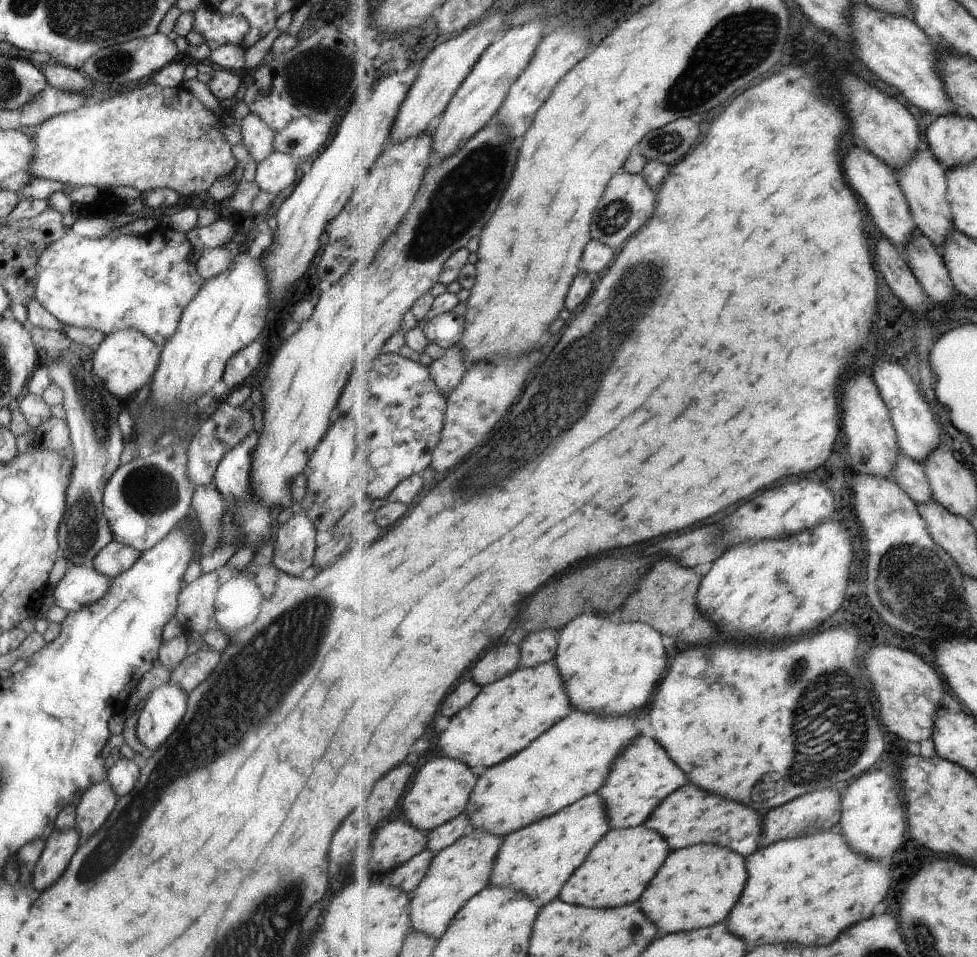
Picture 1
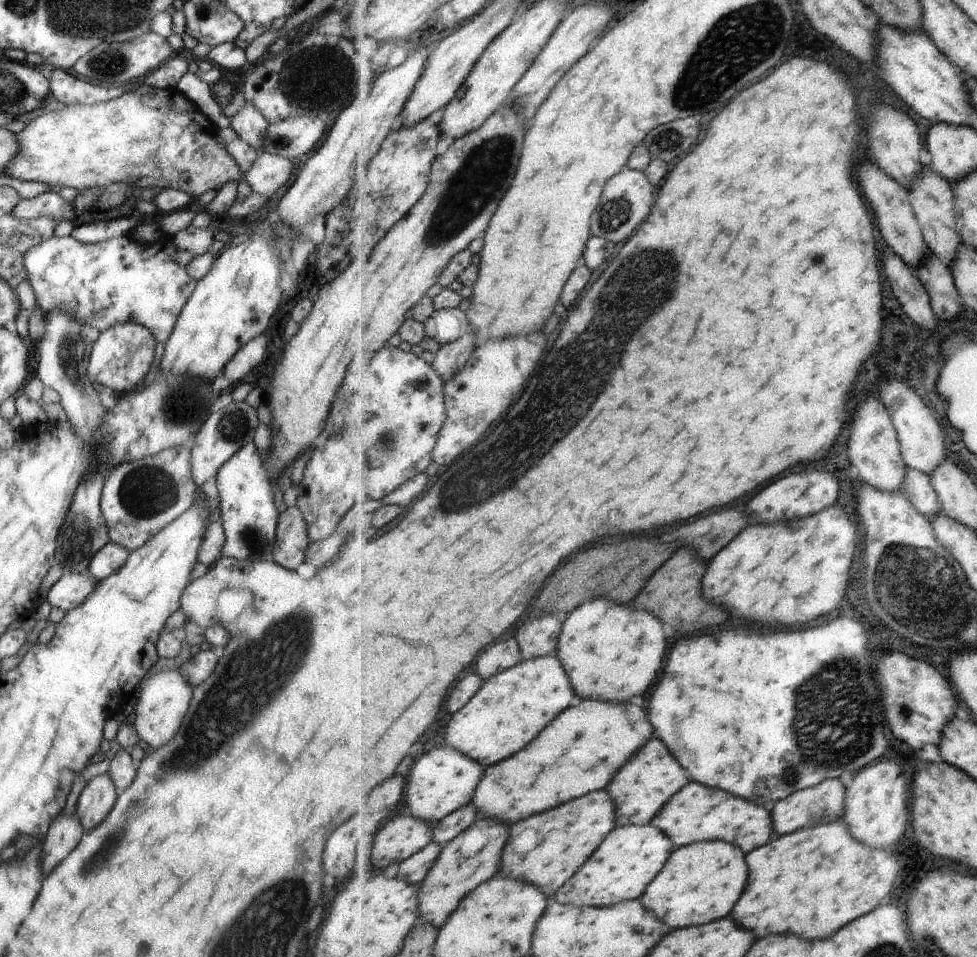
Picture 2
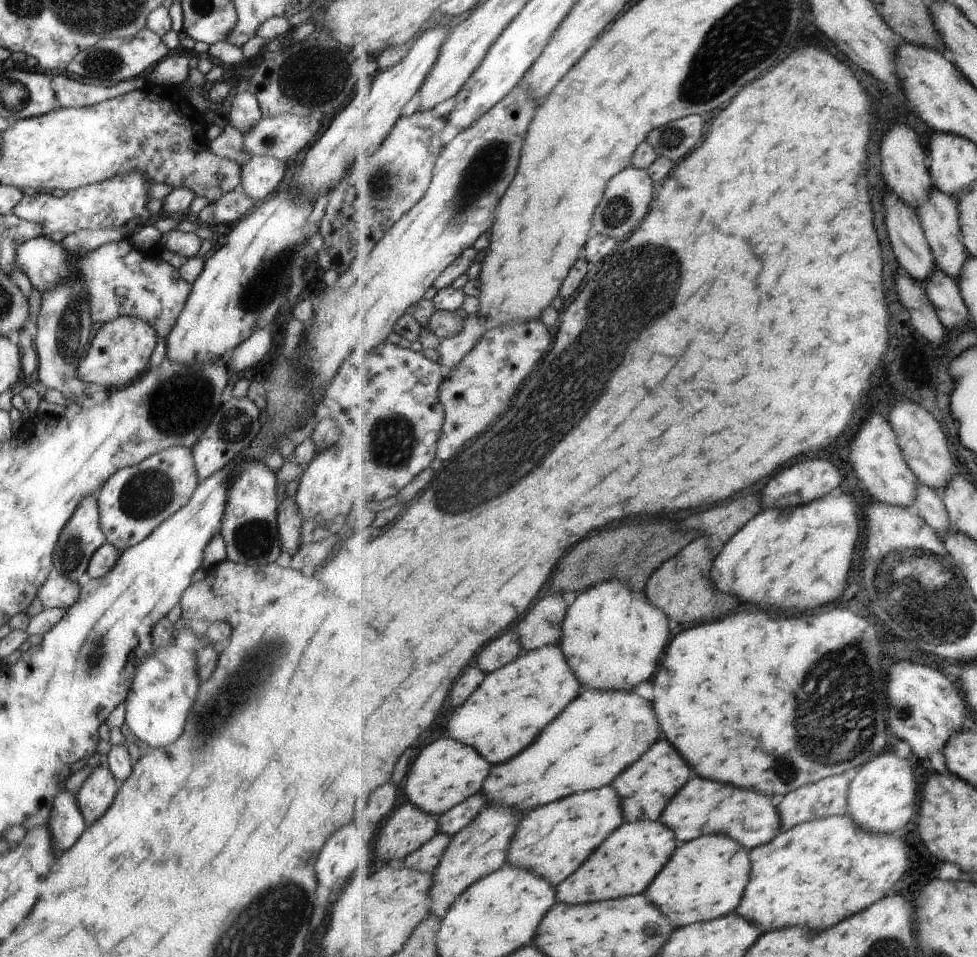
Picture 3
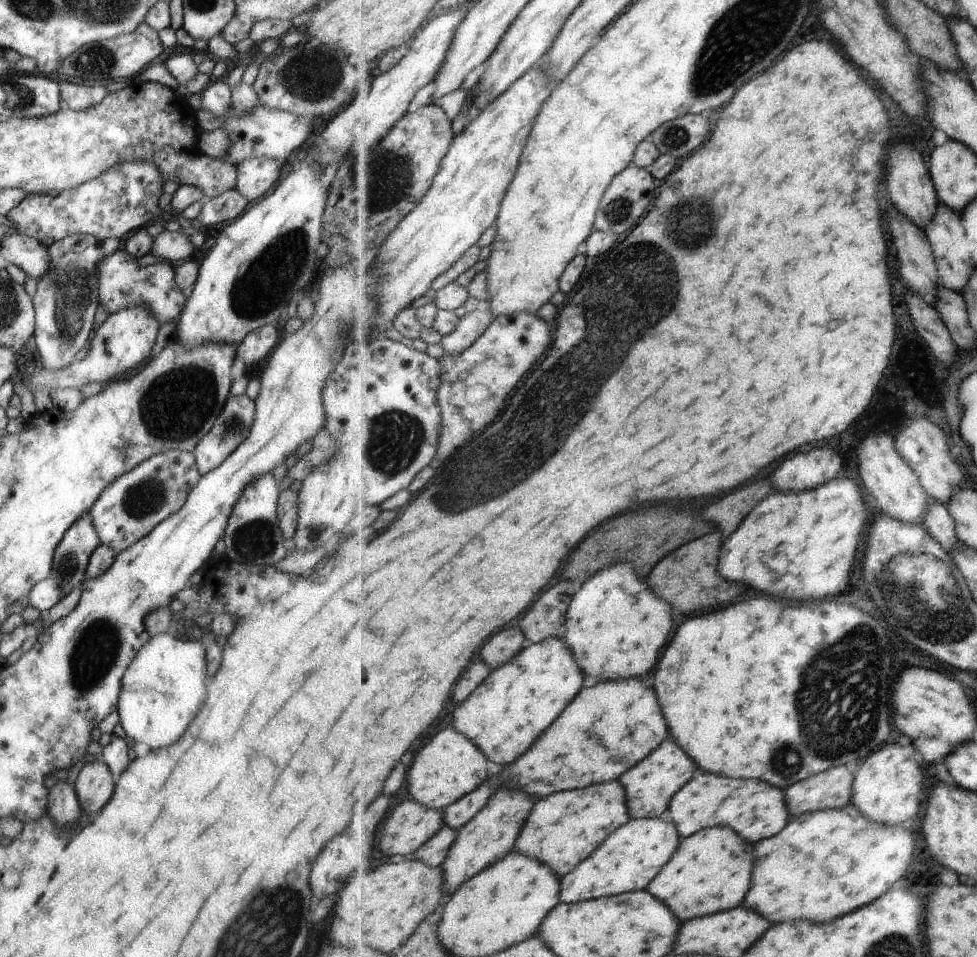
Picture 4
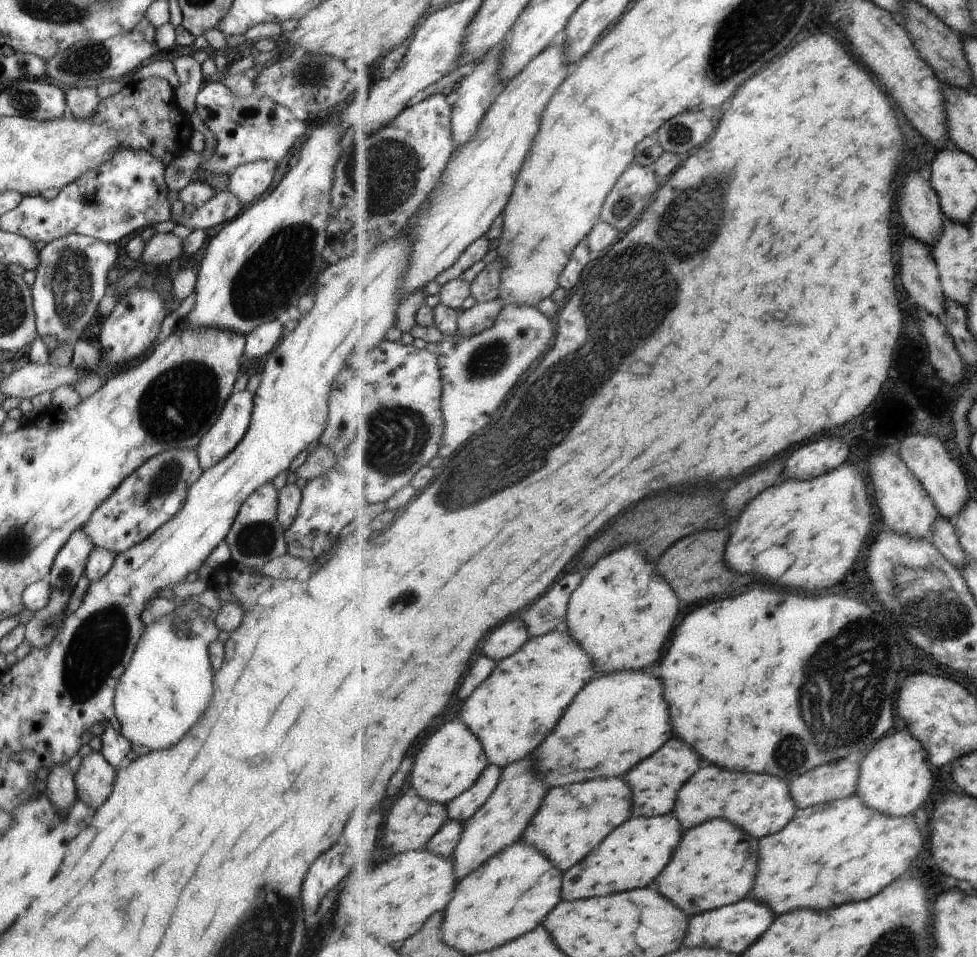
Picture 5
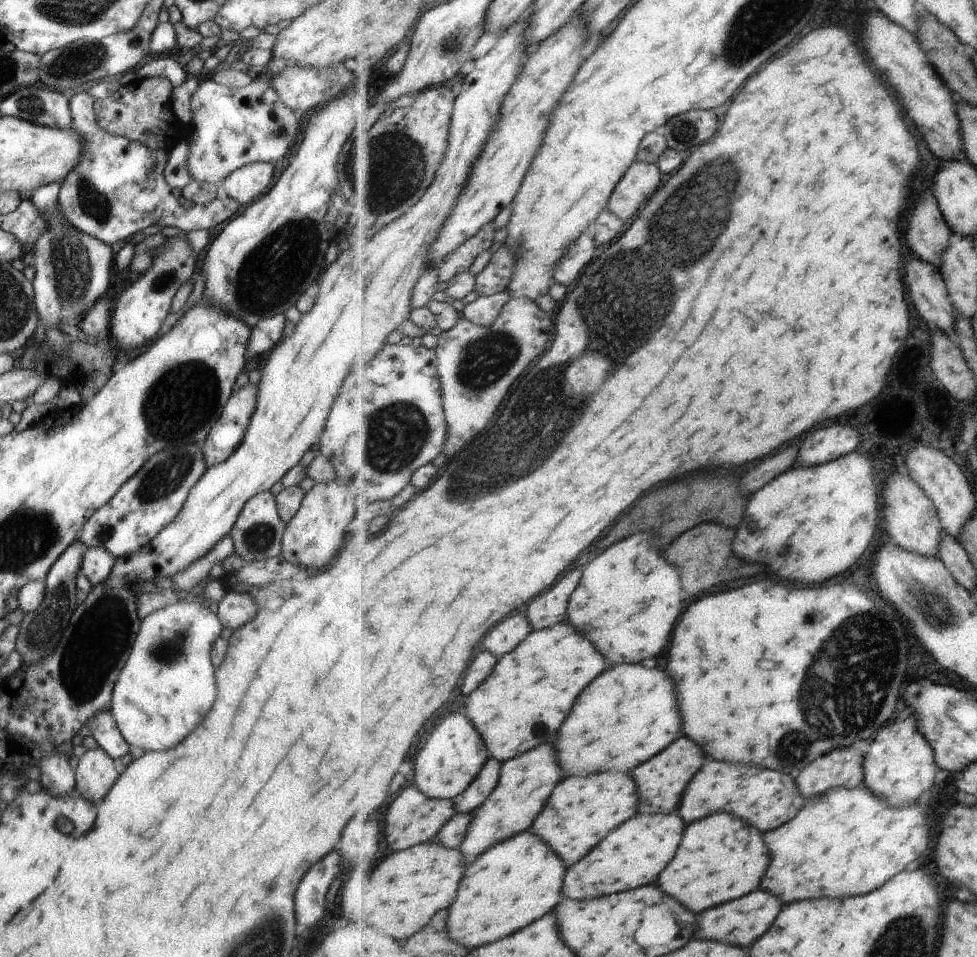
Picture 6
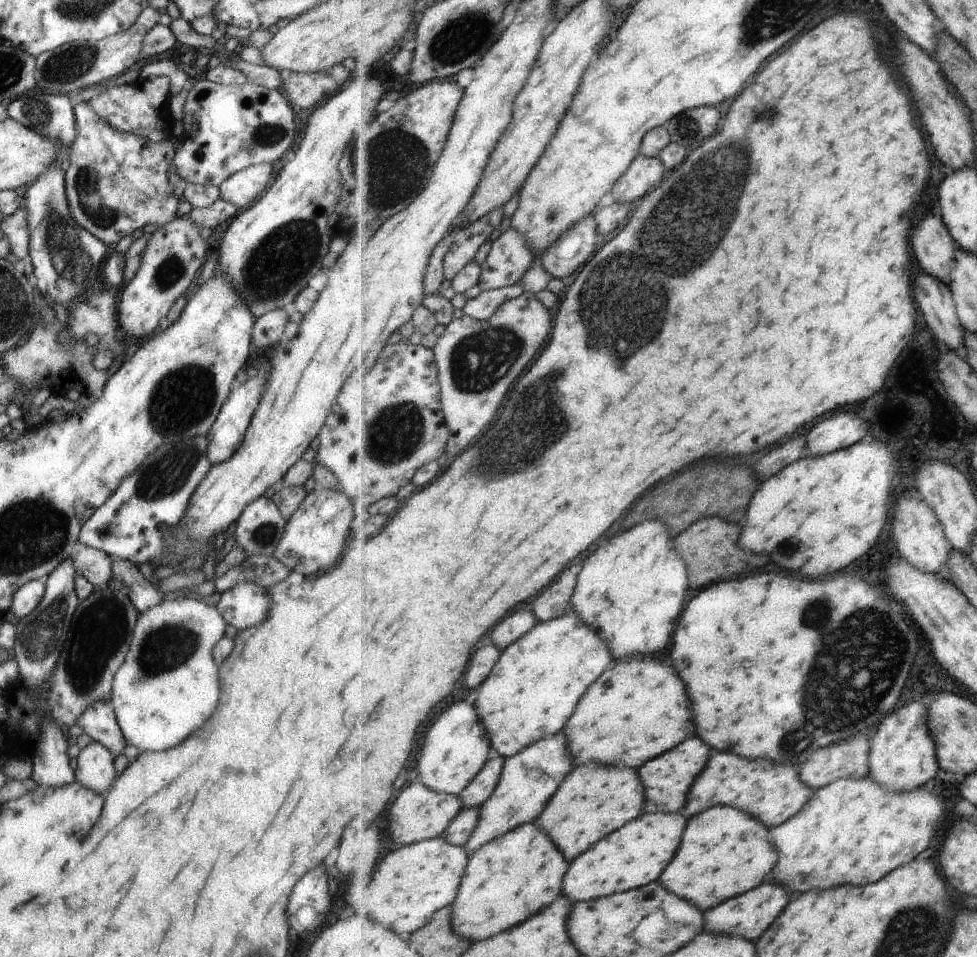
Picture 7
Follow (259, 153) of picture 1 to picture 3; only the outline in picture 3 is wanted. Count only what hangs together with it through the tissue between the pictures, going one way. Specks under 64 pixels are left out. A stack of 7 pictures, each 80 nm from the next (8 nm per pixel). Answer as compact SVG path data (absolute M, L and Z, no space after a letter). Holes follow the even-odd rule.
M250 91L237 94L232 100L231 113L227 116L229 123L244 136L261 118L259 102Z

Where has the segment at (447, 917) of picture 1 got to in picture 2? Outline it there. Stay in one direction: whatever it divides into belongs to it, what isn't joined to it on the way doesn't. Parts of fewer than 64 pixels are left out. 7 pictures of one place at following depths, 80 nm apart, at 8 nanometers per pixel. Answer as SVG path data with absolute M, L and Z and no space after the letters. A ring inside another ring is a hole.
M480 817L471 829L444 846L443 853L419 888L420 921L442 930L451 916L459 910L464 899L501 873L503 854L511 839L511 826L501 825L488 817Z

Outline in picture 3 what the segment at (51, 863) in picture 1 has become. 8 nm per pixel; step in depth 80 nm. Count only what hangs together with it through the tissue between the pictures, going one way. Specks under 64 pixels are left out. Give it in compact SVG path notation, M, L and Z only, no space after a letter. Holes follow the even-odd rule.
M63 790L54 797L47 825L52 832L52 844L58 854L76 844L76 840L84 832L86 824L83 814L69 791Z

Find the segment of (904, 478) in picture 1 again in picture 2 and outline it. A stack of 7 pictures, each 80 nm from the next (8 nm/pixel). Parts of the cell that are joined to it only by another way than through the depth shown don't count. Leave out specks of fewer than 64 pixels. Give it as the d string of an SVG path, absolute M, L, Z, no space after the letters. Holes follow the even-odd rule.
M908 466L903 490L908 500L911 500L912 504L928 518L945 512L944 503L929 474Z

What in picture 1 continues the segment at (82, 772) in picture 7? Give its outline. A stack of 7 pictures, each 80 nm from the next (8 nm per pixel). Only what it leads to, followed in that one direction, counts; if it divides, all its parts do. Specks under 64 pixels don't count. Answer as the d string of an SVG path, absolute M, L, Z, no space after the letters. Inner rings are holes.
M108 780L91 784L76 804L75 828L84 840L92 836L104 820L108 820L114 810L118 797L112 790Z

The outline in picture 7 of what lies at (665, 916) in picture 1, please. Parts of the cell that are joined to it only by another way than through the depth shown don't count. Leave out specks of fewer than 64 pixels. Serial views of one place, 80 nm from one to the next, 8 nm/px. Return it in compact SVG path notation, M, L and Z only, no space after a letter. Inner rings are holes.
M718 806L694 820L690 819L684 844L660 881L678 896L692 900L706 913L730 898L753 891L771 878L770 874L780 858L780 852L776 850L778 845L772 844L771 829L758 817L748 816L747 812L736 808Z

